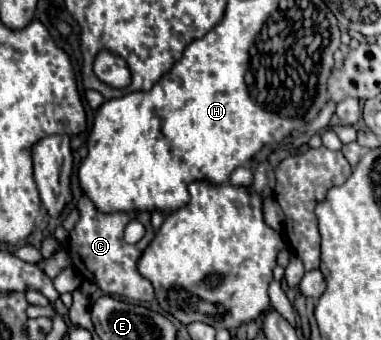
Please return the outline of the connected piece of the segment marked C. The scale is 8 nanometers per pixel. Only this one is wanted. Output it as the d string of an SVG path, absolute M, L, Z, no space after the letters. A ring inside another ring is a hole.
M86 195L78 201L78 209L80 209L80 221L70 231L70 256L74 257L75 253L78 253L80 261L86 265L86 269L92 273L94 281L98 283L98 287L104 293L120 295L120 297L126 297L126 299L132 299L132 301L152 301L154 299L154 287L136 269L136 263L142 257L142 251L154 239L154 229L150 225L150 211L142 211L142 213L126 213L126 211L102 213L102 211L96 209L96 205ZM132 219L138 219L146 227L146 235L136 245L128 245L122 239L122 231Z

